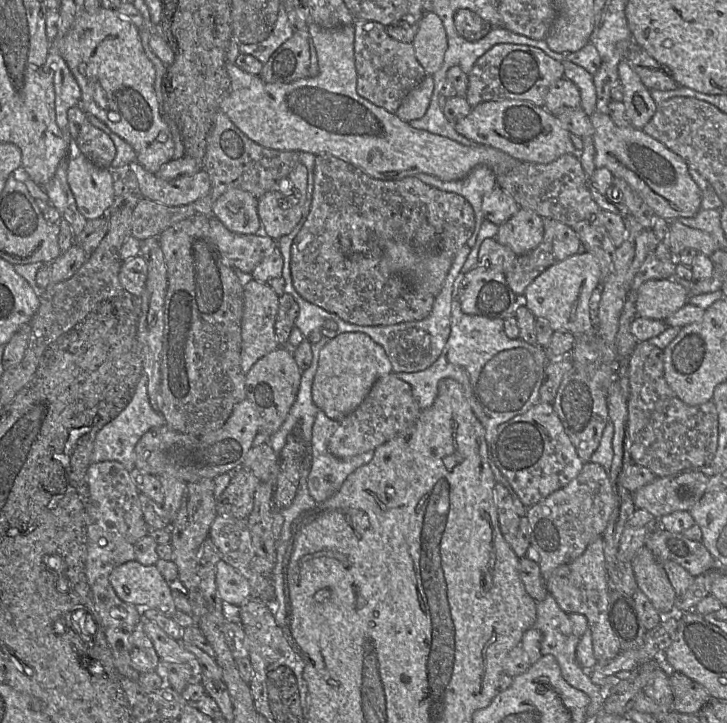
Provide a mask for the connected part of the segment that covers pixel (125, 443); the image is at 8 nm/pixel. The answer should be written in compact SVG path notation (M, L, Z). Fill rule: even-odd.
M143 372L128 406L116 419L104 426L97 434L90 456L90 463L117 461L131 473L135 469L135 447L138 441L149 430L164 425L163 415L153 409L150 404L147 391L147 376Z

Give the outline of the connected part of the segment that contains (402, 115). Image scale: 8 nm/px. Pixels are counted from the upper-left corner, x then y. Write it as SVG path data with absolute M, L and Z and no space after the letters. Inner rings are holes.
M427 75L419 85L403 99L396 115L404 122L422 118L429 108L434 90L432 76Z

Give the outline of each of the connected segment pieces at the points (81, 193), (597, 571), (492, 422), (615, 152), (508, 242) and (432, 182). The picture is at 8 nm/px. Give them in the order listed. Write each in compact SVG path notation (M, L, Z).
M73 147L67 163L67 180L79 212L86 220L107 216L116 197L110 170L93 164Z
M602 537L596 538L574 561L554 569L545 580L545 587L565 613L579 613L587 618L597 661L610 661L621 652L608 617L611 582L606 570Z
M459 273L453 284L451 332L439 358L423 371L396 375L411 386L422 410L434 403L442 379L452 378L460 383L476 417L485 428L490 451L499 425L525 414L539 402L548 357L539 345L529 344L521 338L508 338L502 319L465 314L458 301L458 289L464 275Z
M594 111L589 118L594 128L595 168L607 168L615 177L623 179L656 216L667 221L693 217L699 212L701 190L679 155L640 129L617 126L608 114Z
M520 208L507 222L498 227L495 238L517 256L535 249L543 239L543 218L532 210Z
M478 165L464 178L454 181L443 181L435 176L420 173L416 175L425 184L442 191L452 192L463 197L472 207L475 214L475 232L467 246L472 249L482 223L486 220L482 211L483 197L497 185L495 174L486 165Z

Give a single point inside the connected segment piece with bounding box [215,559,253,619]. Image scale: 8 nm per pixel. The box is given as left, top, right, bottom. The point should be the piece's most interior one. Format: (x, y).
(234, 589)

